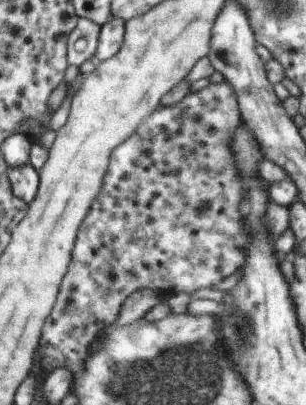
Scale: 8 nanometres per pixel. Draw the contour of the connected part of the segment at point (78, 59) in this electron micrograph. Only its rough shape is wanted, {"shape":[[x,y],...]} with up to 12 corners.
{"shape":[[82,18],[69,37],[70,65],[94,59],[101,25]]}

